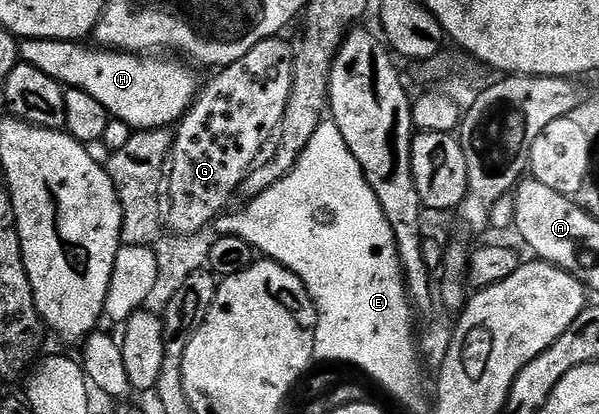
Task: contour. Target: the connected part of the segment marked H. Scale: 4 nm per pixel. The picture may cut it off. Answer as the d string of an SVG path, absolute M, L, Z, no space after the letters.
M29 37L18 46L18 56L22 64L37 67L37 71L49 75L49 79L58 81L67 89L80 89L93 95L93 99L97 99L114 120L123 121L135 131L174 126L187 114L201 88L201 80L194 73L196 70L182 60L167 55L140 55L106 47L94 48L77 41Z

